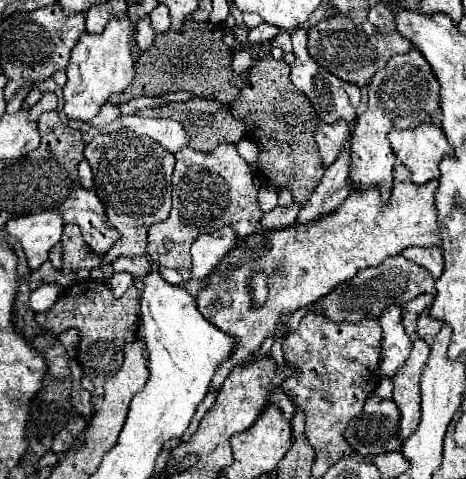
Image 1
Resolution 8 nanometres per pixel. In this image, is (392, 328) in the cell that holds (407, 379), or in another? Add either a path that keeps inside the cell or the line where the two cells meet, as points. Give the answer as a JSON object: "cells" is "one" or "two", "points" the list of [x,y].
{"cells":"two","points":[[392,379],[399,371],[399,368],[405,365],[411,353],[412,341]]}

